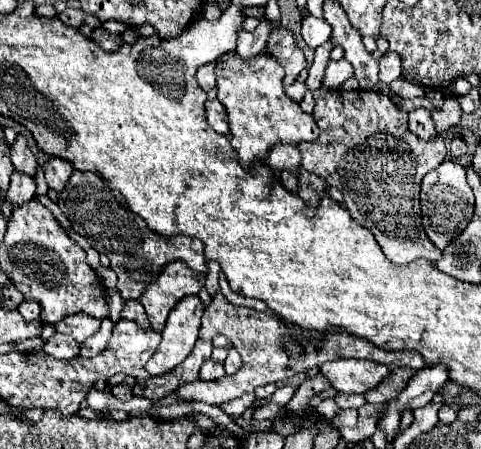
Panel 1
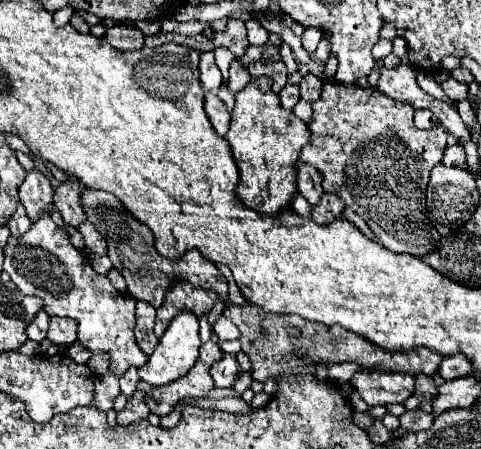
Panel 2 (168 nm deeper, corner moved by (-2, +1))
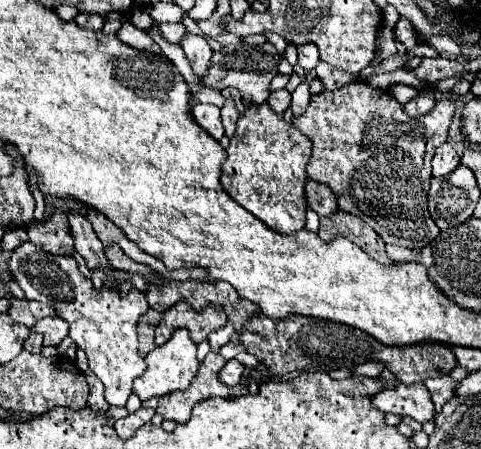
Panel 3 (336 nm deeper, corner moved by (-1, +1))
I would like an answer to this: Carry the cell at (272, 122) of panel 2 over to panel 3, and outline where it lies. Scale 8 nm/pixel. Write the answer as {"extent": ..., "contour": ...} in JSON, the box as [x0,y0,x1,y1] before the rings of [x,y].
{"extent":[220,103,310,233],"contour":[[[250,103],[238,119],[236,133],[226,151],[228,159],[220,179],[226,193],[278,233],[296,233],[304,229],[304,183],[308,179],[306,165],[310,159],[310,141],[306,135],[298,133],[294,125],[274,113],[268,103]]]}

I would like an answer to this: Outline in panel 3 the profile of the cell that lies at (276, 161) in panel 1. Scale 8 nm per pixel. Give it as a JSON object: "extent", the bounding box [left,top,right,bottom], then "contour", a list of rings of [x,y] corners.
{"extent":[304,179,338,215],"contour":[[[308,179],[306,185],[304,185],[304,191],[306,191],[308,207],[314,209],[318,215],[326,215],[326,213],[332,213],[334,209],[338,209],[336,197],[326,185]]]}

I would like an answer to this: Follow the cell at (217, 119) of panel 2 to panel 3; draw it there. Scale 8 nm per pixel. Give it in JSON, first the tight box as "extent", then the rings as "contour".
{"extent":[192,103,224,141],"contour":[[[196,103],[192,107],[192,115],[196,119],[196,123],[208,131],[214,139],[220,141],[220,137],[224,135],[224,127],[222,127],[222,119],[220,119],[220,109],[216,105],[208,105],[208,103]]]}

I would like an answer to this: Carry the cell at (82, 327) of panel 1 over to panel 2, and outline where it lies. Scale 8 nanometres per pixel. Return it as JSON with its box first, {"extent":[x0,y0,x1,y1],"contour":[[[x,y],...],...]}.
{"extent":[47,317,77,345],"contour":[[[63,317],[49,319],[49,333],[47,339],[55,345],[71,345],[77,339],[77,323]]]}

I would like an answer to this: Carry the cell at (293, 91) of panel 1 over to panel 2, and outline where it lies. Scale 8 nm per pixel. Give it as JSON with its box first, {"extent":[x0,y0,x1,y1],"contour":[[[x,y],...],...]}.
{"extent":[279,85,299,109],"contour":[[[285,85],[283,87],[283,91],[279,93],[279,99],[281,99],[281,105],[283,105],[283,109],[293,109],[295,105],[297,105],[297,101],[299,101],[299,85]]]}

